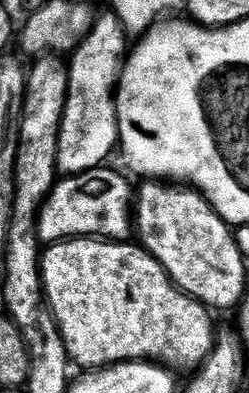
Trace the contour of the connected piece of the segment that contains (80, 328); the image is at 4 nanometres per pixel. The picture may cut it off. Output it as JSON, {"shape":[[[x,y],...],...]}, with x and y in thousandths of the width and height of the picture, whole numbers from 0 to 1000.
{"shape":[[[365,601],[225,616],[165,639],[177,758],[233,822],[285,924],[301,934],[422,936],[478,916],[647,916],[683,926],[695,911],[823,911],[867,847],[867,830],[843,822],[847,791],[715,735],[667,684],[566,623],[522,621],[506,611],[398,611]]]}

